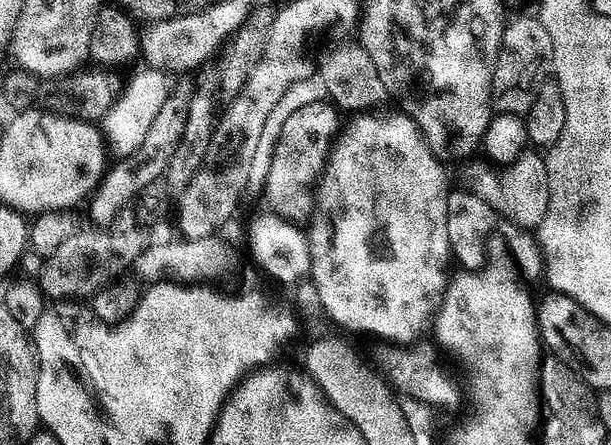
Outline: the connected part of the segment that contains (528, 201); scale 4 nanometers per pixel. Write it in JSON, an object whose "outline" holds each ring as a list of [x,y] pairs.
{"outline":[[[527,152],[506,166],[491,164],[486,160],[474,161],[467,161],[463,165],[467,165],[462,170],[461,185],[465,189],[480,196],[488,208],[496,211],[499,219],[506,221],[507,218],[514,226],[523,226],[524,229],[533,231],[542,223],[548,212],[548,168],[541,153]]]}

